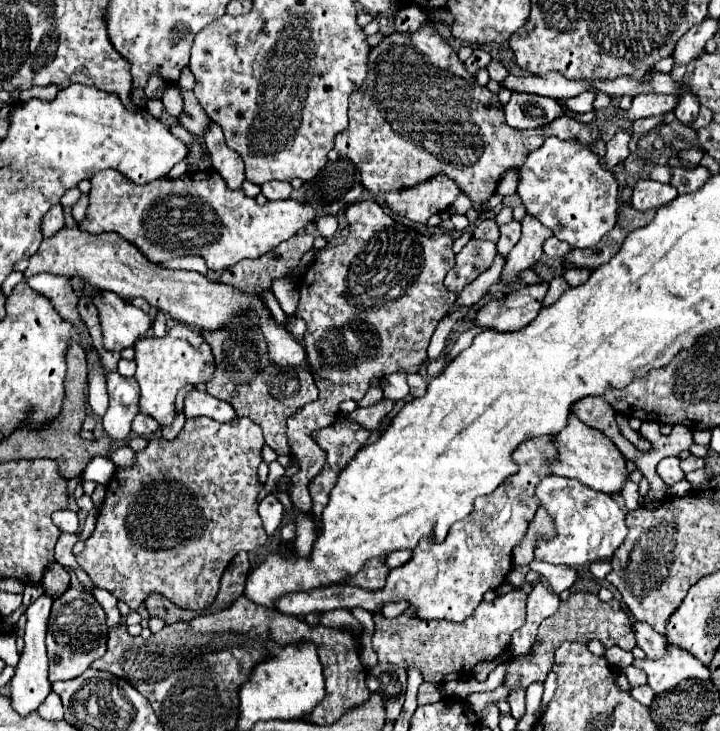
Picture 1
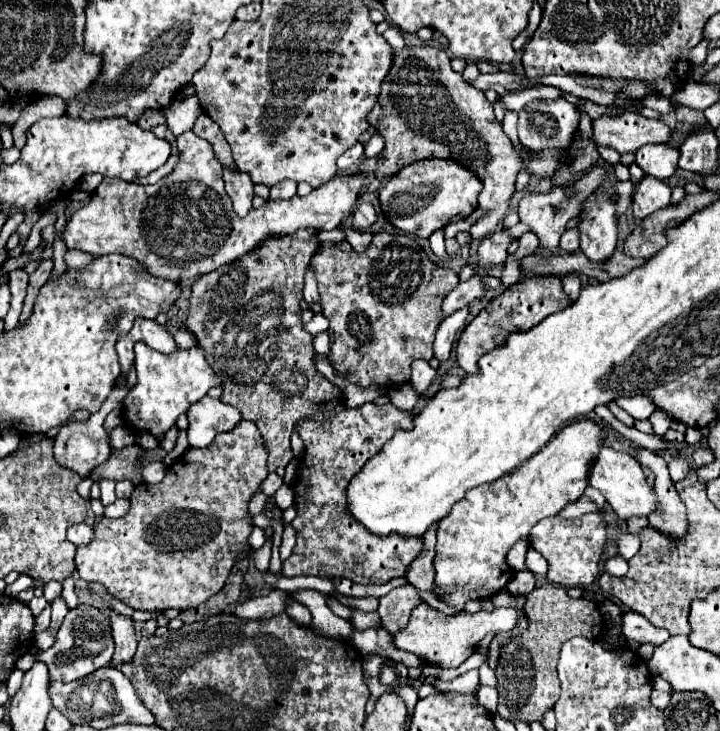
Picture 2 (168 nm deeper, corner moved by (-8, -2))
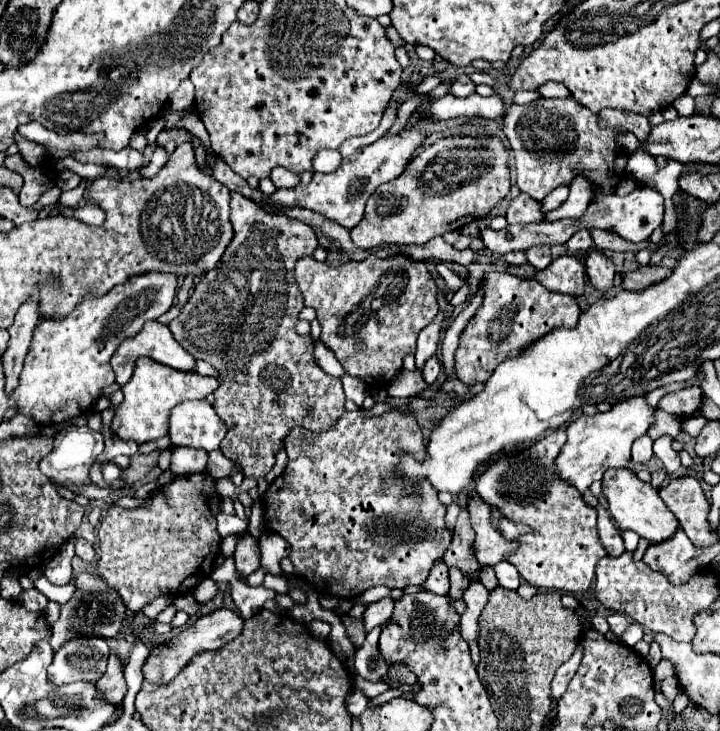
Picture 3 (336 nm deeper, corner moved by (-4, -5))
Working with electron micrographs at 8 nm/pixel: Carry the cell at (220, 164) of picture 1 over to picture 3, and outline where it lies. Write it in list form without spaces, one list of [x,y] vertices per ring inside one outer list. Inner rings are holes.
[[[236,191],[230,193],[230,221],[234,225],[234,239],[232,243],[228,245],[226,253],[224,253],[224,259],[218,261],[218,265],[204,273],[200,277],[200,281],[194,285],[192,289],[192,295],[188,299],[188,303],[184,305],[184,309],[180,311],[180,315],[168,325],[174,339],[194,357],[200,357],[204,359],[206,363],[210,363],[218,373],[218,381],[220,381],[220,387],[214,391],[214,409],[216,413],[220,415],[220,419],[228,425],[228,435],[224,437],[224,443],[220,445],[220,451],[232,459],[232,461],[240,461],[242,469],[244,469],[244,477],[246,479],[262,479],[266,477],[274,463],[276,463],[276,453],[282,449],[282,441],[284,437],[288,435],[288,431],[294,427],[294,425],[300,425],[300,427],[308,427],[310,431],[326,431],[328,427],[332,427],[332,423],[336,423],[336,419],[340,419],[340,415],[344,413],[344,389],[342,389],[342,383],[340,379],[324,373],[320,369],[320,365],[316,363],[314,359],[314,343],[312,343],[312,337],[310,335],[298,335],[296,333],[296,323],[298,323],[298,313],[300,309],[304,307],[304,299],[300,295],[300,289],[298,289],[298,283],[294,279],[294,265],[300,257],[306,257],[306,255],[312,255],[312,251],[318,247],[318,237],[316,233],[312,231],[312,227],[308,227],[306,223],[298,221],[298,219],[292,219],[292,217],[286,217],[286,215],[266,215],[262,211],[258,211],[256,203],[252,199],[246,199],[244,195],[238,195]]]

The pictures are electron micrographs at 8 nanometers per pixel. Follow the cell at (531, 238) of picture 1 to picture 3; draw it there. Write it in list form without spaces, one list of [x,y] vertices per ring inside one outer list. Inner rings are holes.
[[[520,193],[518,197],[512,199],[508,211],[506,211],[506,219],[508,223],[542,223],[546,217],[546,213],[542,211],[542,203],[532,199],[526,193]]]

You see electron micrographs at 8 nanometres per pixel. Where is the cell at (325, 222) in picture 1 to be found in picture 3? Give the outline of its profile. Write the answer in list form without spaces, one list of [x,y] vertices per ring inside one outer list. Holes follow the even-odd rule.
[[[450,137],[438,139],[420,151],[394,181],[382,183],[366,203],[362,221],[350,231],[352,243],[372,249],[382,243],[424,245],[434,235],[448,233],[448,225],[462,219],[478,219],[490,213],[510,191],[508,155],[498,137]]]

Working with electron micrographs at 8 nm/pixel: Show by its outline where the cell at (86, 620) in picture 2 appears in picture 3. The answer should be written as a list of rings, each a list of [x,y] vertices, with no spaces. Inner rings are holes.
[[[74,637],[66,641],[48,667],[48,679],[54,685],[68,685],[74,681],[96,683],[106,671],[110,649],[102,637]]]

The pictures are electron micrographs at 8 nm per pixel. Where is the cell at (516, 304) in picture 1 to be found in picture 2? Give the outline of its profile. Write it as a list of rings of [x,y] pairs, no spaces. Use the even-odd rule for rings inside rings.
[[[532,276],[524,278],[510,288],[506,288],[500,296],[496,296],[486,308],[480,310],[480,314],[464,328],[460,334],[458,346],[456,346],[456,356],[460,368],[466,370],[466,374],[476,374],[478,372],[478,358],[488,354],[492,348],[498,348],[504,344],[506,336],[512,332],[526,332],[540,324],[546,316],[564,310],[572,304],[568,296],[564,296],[562,282],[558,276]]]

